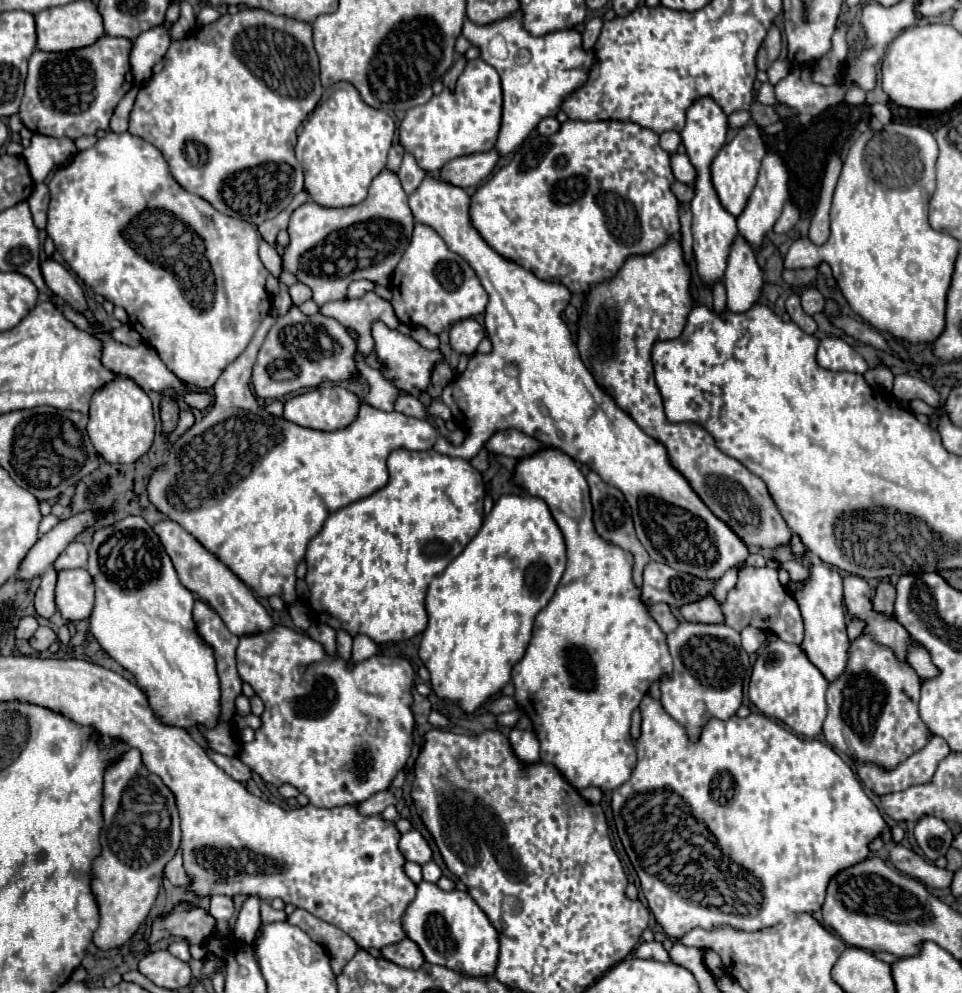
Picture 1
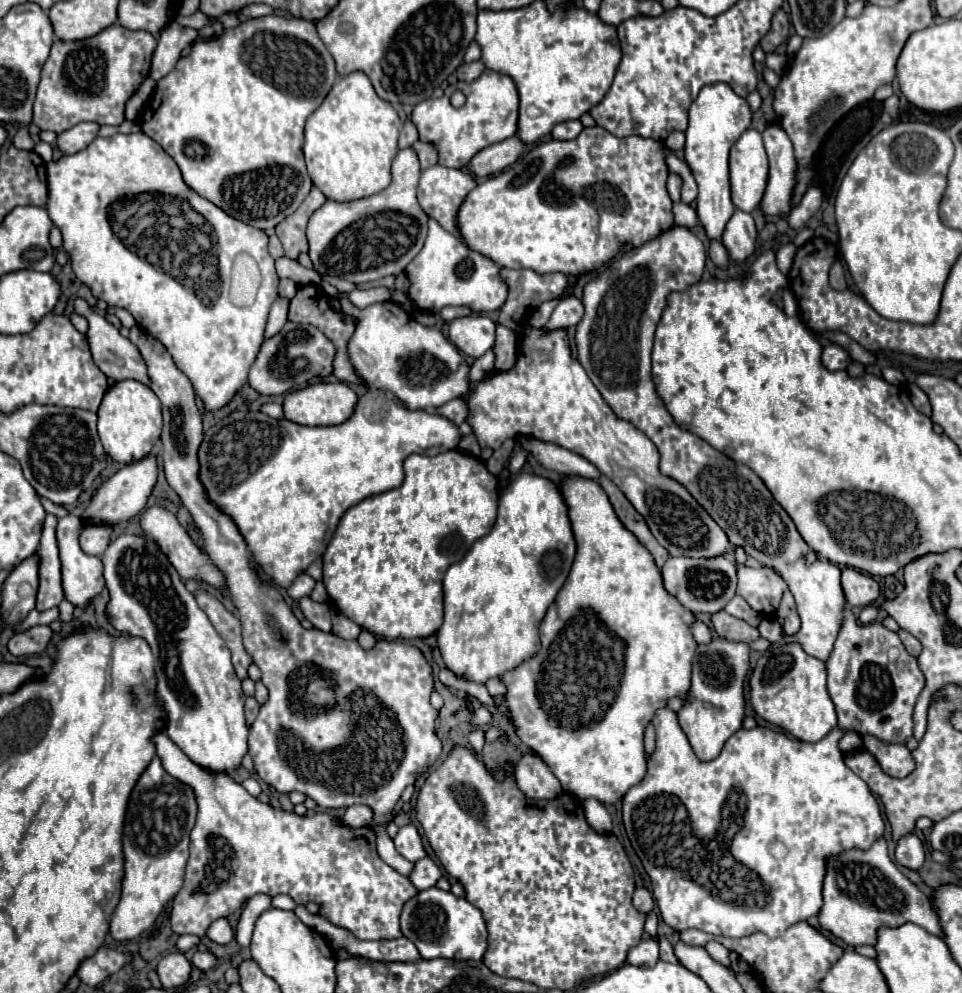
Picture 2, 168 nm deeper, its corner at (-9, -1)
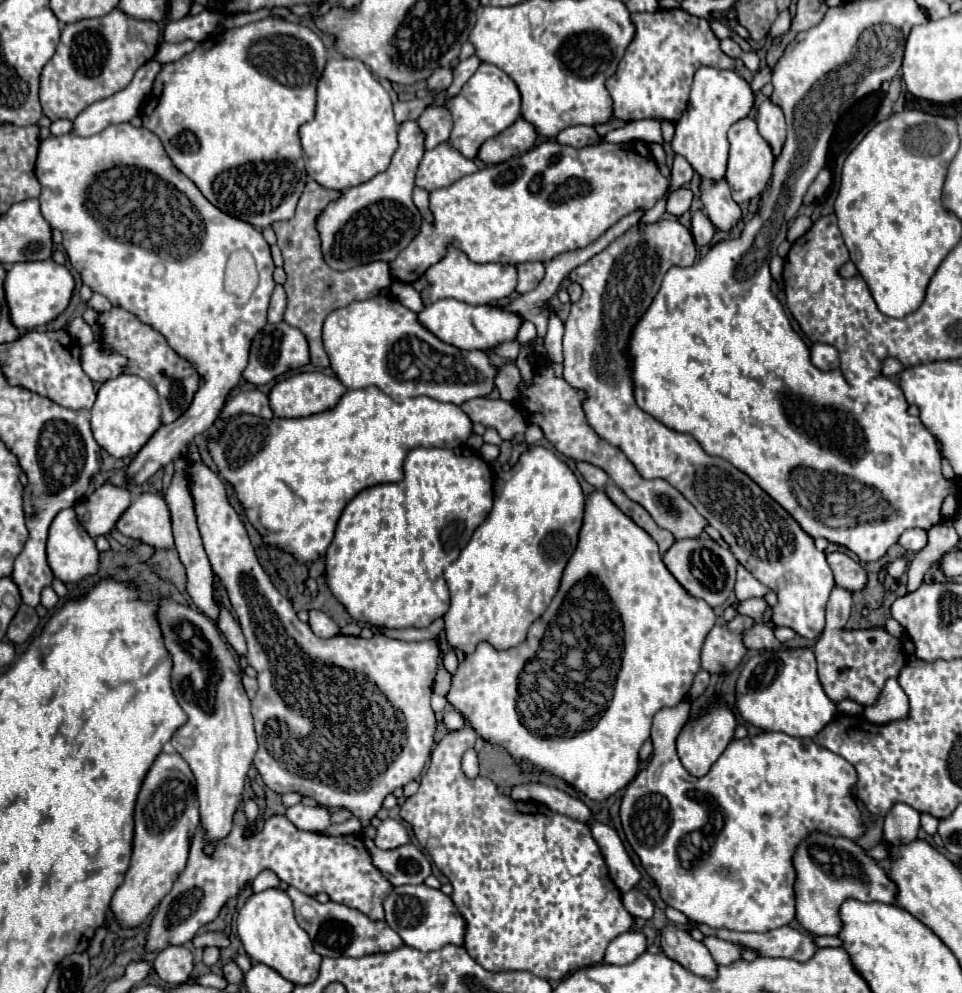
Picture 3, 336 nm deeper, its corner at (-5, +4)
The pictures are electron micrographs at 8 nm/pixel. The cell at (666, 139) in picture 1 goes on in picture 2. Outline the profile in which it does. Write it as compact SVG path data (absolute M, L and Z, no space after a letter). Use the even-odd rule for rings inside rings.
M671 131L669 137L665 139L665 145L671 149L671 151L681 151L683 145L685 145L685 135L681 131Z

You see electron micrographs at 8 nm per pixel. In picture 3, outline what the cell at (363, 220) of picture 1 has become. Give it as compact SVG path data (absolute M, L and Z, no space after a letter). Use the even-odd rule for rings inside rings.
M403 122L399 128L399 146L385 174L341 192L319 216L317 232L321 238L321 254L329 268L351 270L369 262L393 262L421 232L421 214L413 204L413 180L423 158L423 134L417 122Z

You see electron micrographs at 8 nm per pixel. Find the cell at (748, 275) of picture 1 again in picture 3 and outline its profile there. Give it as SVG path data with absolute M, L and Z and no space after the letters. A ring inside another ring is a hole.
M701 180L701 200L705 204L705 212L717 230L729 232L741 220L741 208L731 198L729 186L725 180L709 182Z

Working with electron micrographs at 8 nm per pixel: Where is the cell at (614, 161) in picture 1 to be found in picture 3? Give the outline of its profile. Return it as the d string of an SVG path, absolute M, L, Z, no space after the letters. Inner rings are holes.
M545 140L521 156L509 158L495 166L487 166L447 188L429 192L435 224L423 222L421 234L417 234L417 238L389 264L391 276L405 284L415 282L433 262L445 254L447 244L457 246L477 264L499 262L517 266L521 262L549 262L559 254L587 248L623 216L635 210L645 212L653 208L665 196L667 186L669 180L659 172L649 146L641 140L633 140L629 144L599 140L597 144L583 148Z

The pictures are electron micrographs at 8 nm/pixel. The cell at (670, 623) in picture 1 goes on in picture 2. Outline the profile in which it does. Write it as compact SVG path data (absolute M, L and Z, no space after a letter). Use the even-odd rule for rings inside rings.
M695 623L691 627L691 631L693 631L693 637L697 643L711 643L711 639L713 639L713 631L705 623Z

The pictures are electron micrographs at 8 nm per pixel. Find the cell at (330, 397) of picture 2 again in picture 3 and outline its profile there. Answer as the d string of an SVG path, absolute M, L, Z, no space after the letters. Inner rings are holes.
M301 372L287 380L277 382L269 394L269 402L271 402L271 410L279 418L303 418L335 408L345 392L347 388L335 376L327 376L323 372Z

